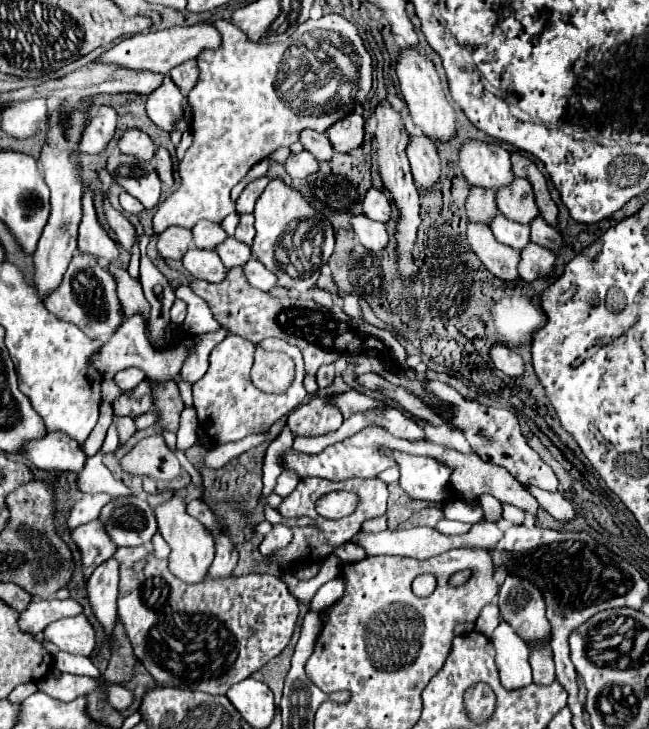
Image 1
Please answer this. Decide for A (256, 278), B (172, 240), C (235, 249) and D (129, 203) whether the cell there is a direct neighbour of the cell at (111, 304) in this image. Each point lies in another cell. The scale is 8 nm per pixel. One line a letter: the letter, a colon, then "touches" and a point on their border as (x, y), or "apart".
A: apart
B: apart
C: apart
D: apart

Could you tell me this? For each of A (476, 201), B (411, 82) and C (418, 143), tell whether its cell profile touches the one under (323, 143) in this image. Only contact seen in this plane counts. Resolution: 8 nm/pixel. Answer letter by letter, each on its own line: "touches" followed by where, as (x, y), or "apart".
A: apart
B: apart
C: apart

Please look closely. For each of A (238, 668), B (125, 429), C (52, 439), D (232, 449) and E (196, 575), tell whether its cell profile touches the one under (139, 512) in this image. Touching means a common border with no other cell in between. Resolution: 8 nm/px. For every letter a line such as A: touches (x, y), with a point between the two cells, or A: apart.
A: touches (133, 546)
B: apart
C: apart
D: apart
E: touches (156, 519)

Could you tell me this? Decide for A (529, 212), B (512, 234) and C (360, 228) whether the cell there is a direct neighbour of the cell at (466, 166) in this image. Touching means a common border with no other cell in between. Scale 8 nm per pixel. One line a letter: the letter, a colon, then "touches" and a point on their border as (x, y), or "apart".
A: touches (504, 185)
B: apart
C: apart

